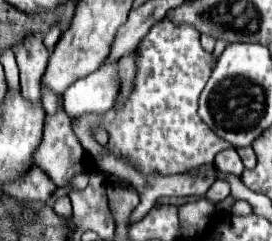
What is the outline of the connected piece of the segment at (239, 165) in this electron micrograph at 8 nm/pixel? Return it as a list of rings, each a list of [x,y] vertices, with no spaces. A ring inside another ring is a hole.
[[[226,149],[222,153],[218,153],[218,157],[214,159],[214,165],[220,173],[226,173],[226,175],[240,175],[244,171],[244,164],[236,149]]]

